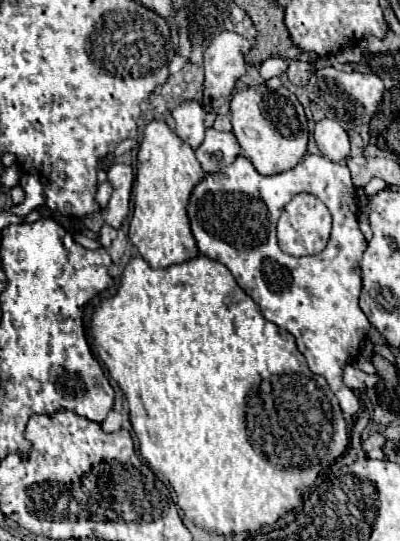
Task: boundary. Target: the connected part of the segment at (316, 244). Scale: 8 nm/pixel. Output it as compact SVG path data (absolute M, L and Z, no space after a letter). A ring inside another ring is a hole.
M299 193L281 213L281 219L277 223L277 237L279 247L293 257L321 253L325 249L325 243L329 241L329 209L317 197Z

